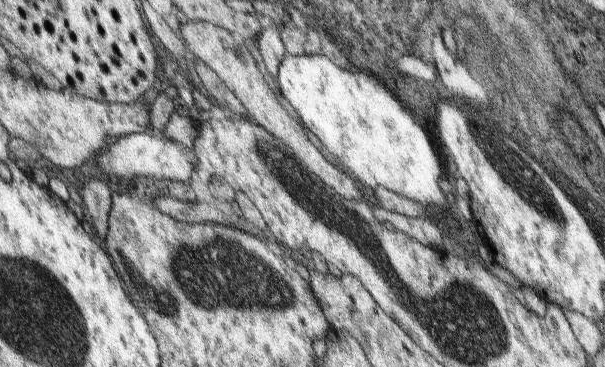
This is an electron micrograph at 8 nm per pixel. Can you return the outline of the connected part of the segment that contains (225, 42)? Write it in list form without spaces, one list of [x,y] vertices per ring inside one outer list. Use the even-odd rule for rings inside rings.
[[[197,20],[196,22],[188,21],[182,24],[182,36],[188,43],[191,49],[191,56],[195,60],[202,60],[206,64],[210,64],[218,74],[224,79],[224,82],[242,99],[242,102],[248,108],[250,118],[258,124],[267,128],[277,139],[284,141],[292,151],[296,152],[296,156],[301,160],[302,165],[309,168],[310,171],[315,172],[330,188],[336,189],[340,196],[348,197],[348,200],[362,200],[364,192],[366,196],[378,205],[378,200],[374,196],[373,190],[366,186],[360,180],[348,176],[346,172],[338,170],[326,160],[326,158],[314,147],[310,138],[306,135],[302,126],[296,122],[298,118],[291,116],[285,108],[282,107],[278,101],[278,96],[270,88],[270,84],[266,82],[264,74],[260,72],[260,66],[252,52],[248,50],[243,40],[235,36],[229,29],[218,26],[211,22],[204,22]]]

